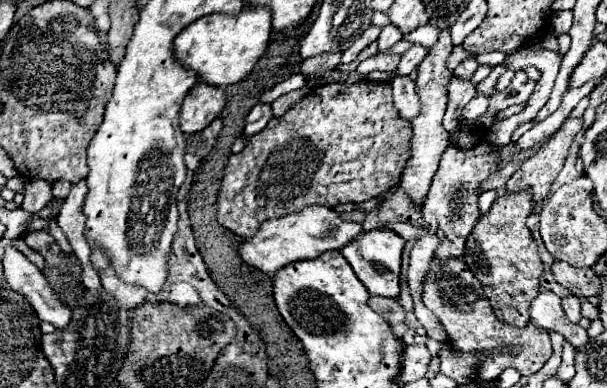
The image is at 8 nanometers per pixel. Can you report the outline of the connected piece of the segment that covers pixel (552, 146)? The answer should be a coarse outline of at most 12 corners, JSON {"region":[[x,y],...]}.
{"region":[[582,117],[568,119],[508,179],[506,189],[548,195]]}

